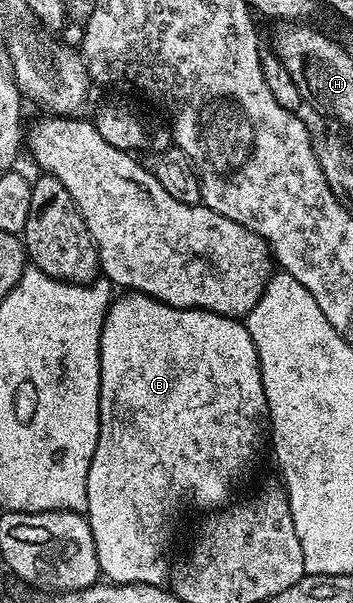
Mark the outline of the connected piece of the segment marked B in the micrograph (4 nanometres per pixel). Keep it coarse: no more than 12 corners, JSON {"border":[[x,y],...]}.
{"border":[[113,298],[86,518],[164,587],[268,402],[239,318]]}

